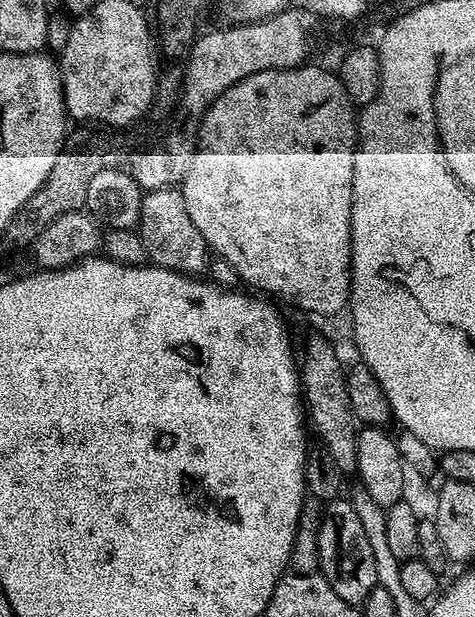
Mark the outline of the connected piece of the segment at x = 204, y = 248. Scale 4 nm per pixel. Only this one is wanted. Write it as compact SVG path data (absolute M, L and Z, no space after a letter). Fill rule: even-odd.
M179 187L144 192L140 207L138 235L144 244L148 260L155 267L182 272L185 276L199 277L208 267L210 249L198 234L198 226L186 214L186 202Z

